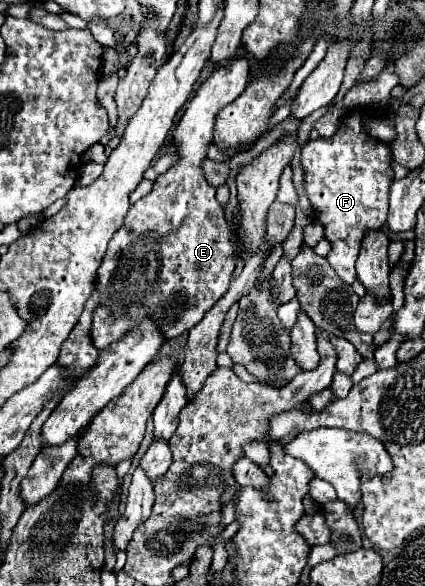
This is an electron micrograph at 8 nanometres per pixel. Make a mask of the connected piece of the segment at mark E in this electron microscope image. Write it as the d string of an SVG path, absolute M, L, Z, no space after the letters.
M245 57L231 59L227 65L215 69L197 89L195 97L189 101L181 121L175 127L173 141L177 147L177 153L181 161L173 165L167 173L159 175L153 191L145 195L141 201L131 205L123 227L113 235L109 249L105 253L105 259L97 271L97 287L101 293L101 305L95 309L93 315L93 343L97 349L105 349L119 337L123 337L129 329L141 323L143 317L157 313L161 315L165 307L169 307L169 299L173 293L179 293L185 297L185 303L181 307L181 315L173 325L165 325L165 337L177 337L185 331L189 331L193 325L201 321L201 317L223 297L223 293L229 289L231 273L235 269L233 263L233 245L231 245L231 231L229 223L225 219L225 209L215 199L215 187L211 187L205 177L201 163L207 157L207 147L213 141L213 127L217 113L229 105L233 99L237 99L245 85L249 83L249 61Z

